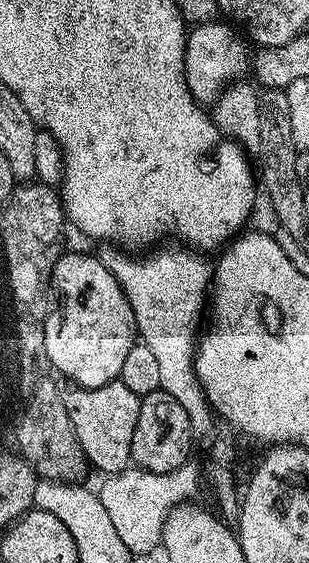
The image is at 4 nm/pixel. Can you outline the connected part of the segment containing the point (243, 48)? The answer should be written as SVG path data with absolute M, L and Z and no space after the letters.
M221 20L207 21L203 24L194 25L189 31L186 44L186 80L193 93L195 100L201 104L214 103L220 93L231 83L242 79L246 70L251 66L251 52L247 50L246 39L242 33L230 23L223 23Z

